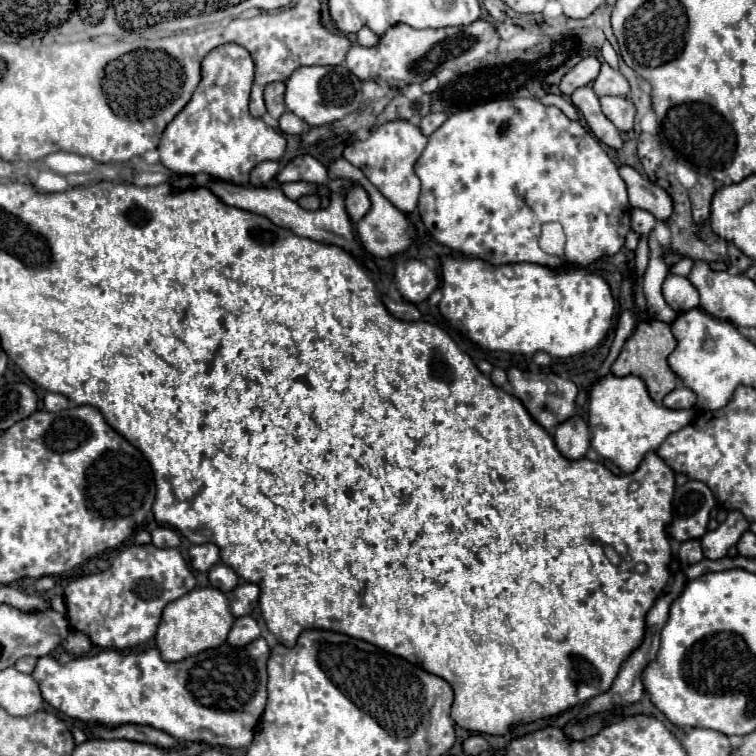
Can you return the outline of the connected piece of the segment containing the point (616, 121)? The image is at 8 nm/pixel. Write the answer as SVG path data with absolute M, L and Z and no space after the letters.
M602 96L600 98L602 104L602 112L606 114L606 118L622 132L630 132L634 128L634 114L636 108L628 98L622 96Z

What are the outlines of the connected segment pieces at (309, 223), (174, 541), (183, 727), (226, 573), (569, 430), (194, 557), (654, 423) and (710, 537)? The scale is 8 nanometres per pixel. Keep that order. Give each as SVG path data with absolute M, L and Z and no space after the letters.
M218 180L210 182L208 188L228 206L236 206L236 208L242 208L242 210L248 210L248 212L254 212L254 214L262 214L262 216L270 218L274 224L284 226L298 236L318 240L318 242L326 242L326 244L336 244L336 246L342 246L348 252L354 252L356 256L362 256L362 246L354 236L352 224L350 224L346 208L344 208L344 196L340 196L340 194L332 194L328 208L320 208L320 210L310 212L310 210L300 208L294 200L286 198L280 188L238 186L238 184L230 184L230 182L218 182Z
M158 526L156 530L152 530L152 544L158 548L176 548L180 546L180 536L168 526Z
M258 638L244 648L222 644L218 648L204 650L196 656L188 656L182 662L164 662L158 648L146 648L142 652L118 652L102 650L94 656L80 656L68 664L60 664L54 656L40 656L32 672L40 684L42 698L56 710L70 718L88 724L120 726L120 724L146 724L168 732L176 740L204 742L208 746L242 748L254 740L254 728L264 714L266 706L266 662L270 658L270 646L264 638Z
M218 562L212 570L210 570L210 584L214 586L214 588L218 588L220 592L230 592L230 590L234 590L236 586L238 586L238 576L236 576L236 572L230 568L230 566L226 566L226 564L222 564L222 562Z
M574 416L554 430L554 442L568 460L580 460L590 448L590 430L580 416Z
M200 544L190 548L190 564L198 572L208 572L220 560L220 548L216 544Z
M608 374L606 378L596 380L590 392L588 424L592 430L592 448L602 458L614 462L624 474L632 474L648 452L656 452L666 436L690 424L692 416L694 410L670 410L656 404L640 378L616 378Z
M728 512L728 518L714 530L706 532L700 540L702 552L710 560L720 560L728 554L728 548L736 546L740 536L748 530L748 522L740 512Z

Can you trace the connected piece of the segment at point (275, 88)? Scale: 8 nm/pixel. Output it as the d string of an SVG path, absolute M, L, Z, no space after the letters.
M284 82L268 84L268 86L266 86L266 90L264 90L266 108L268 108L268 114L270 114L272 118L280 118L280 116L286 112L284 92L286 92L286 84L284 84Z

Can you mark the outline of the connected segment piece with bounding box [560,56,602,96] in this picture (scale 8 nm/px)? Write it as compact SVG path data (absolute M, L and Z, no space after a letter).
M596 56L584 58L580 64L576 64L576 66L562 78L560 90L570 96L576 88L594 82L596 76L598 76L598 72L600 72L600 66L602 66L602 62L600 62Z

